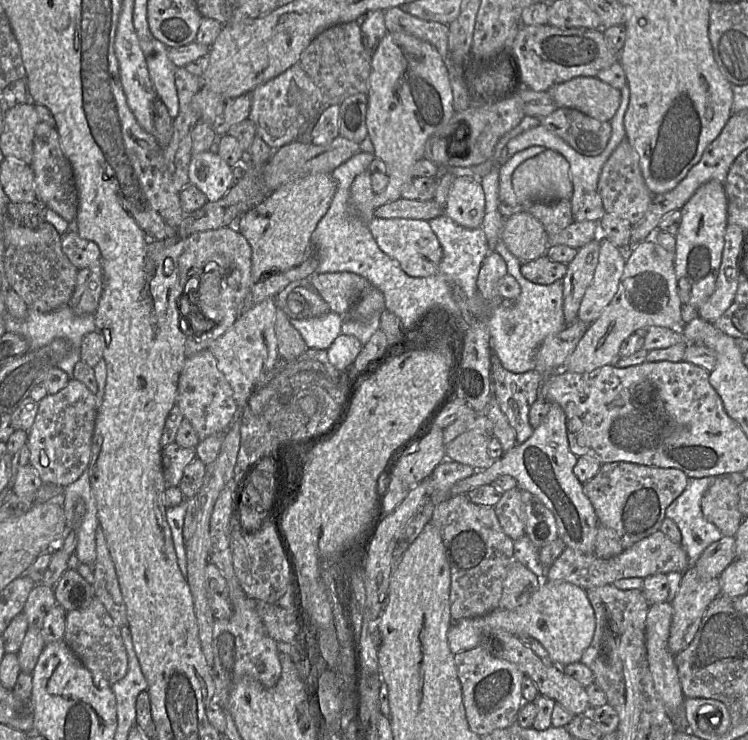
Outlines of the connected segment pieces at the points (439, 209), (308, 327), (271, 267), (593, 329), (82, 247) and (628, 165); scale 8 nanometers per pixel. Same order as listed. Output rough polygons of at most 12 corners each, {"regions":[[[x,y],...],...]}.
{"regions":[[[400,198],[379,206],[374,216],[429,221],[445,214],[434,200]],[[335,312],[287,315],[308,349],[327,350],[342,333]],[[331,173],[279,187],[234,223],[253,284],[303,262]],[[624,250],[618,290],[563,369],[615,364],[645,326],[683,326],[674,254]],[[77,231],[61,235],[61,249],[78,270],[100,262],[98,245]],[[624,138],[596,190],[607,213],[636,224],[653,199]]]}

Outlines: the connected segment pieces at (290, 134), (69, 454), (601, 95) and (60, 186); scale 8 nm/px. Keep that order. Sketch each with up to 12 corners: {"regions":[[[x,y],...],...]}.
{"regions":[[[297,62],[251,93],[248,118],[273,150],[326,107]],[[70,379],[38,403],[29,464],[66,487],[91,458],[95,394]],[[578,76],[547,93],[558,108],[609,122],[621,92],[597,77]],[[39,121],[36,199],[68,223],[79,197],[57,129]]]}

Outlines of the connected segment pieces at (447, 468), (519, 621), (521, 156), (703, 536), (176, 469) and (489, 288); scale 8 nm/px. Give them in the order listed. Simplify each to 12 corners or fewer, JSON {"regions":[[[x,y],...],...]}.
{"regions":[[[445,459],[420,483],[434,492],[449,491],[473,475],[469,465]],[[546,579],[512,610],[453,621],[456,655],[484,630],[536,639],[561,668],[581,662],[596,628],[584,589]],[[531,146],[499,166],[499,211],[505,220],[522,211],[512,185],[514,170],[545,150]],[[716,476],[688,477],[666,509],[679,527],[689,566],[723,537],[701,499]],[[173,442],[162,448],[166,488],[178,487],[194,448]],[[498,253],[484,258],[477,289],[491,309],[502,301],[497,284],[506,274]]]}

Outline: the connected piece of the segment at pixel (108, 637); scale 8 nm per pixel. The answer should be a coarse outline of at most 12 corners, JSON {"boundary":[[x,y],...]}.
{"boundary":[[96,596],[66,613],[64,641],[98,687],[127,673],[121,630]]}

